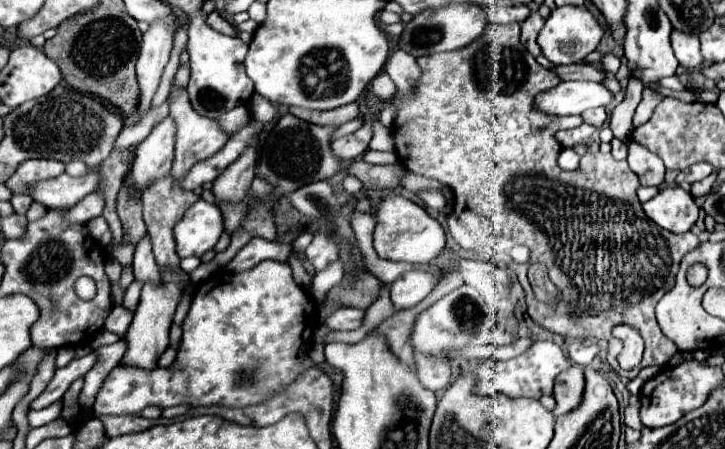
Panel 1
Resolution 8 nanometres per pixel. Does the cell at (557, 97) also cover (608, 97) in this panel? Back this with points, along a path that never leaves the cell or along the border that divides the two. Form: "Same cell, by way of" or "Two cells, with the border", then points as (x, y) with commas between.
Same cell, by way of (582, 94)

